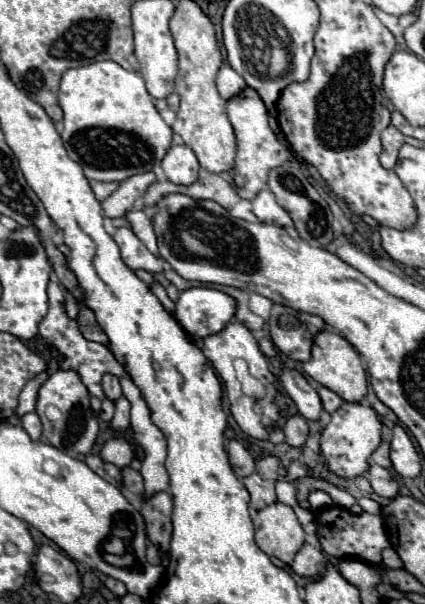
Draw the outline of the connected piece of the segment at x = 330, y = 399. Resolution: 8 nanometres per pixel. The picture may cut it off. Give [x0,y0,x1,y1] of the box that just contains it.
[318,387,344,413]

